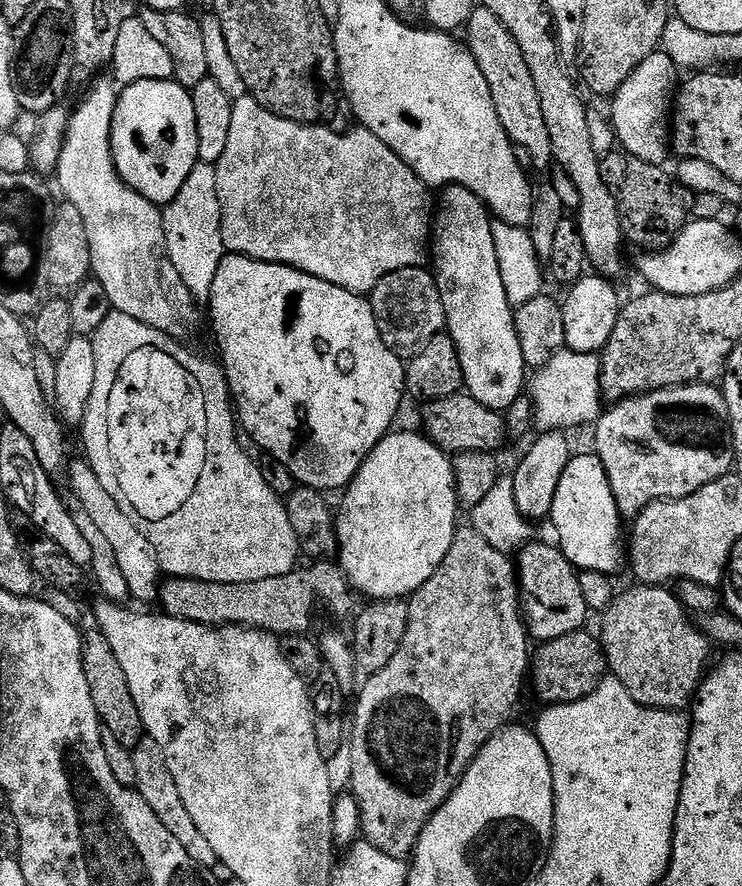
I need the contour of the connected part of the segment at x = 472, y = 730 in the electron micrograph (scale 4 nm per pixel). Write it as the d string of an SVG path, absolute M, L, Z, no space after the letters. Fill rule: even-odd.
M471 526L457 527L454 542L450 546L446 558L442 558L442 566L434 570L430 582L426 582L412 593L407 601L410 618L406 626L406 638L402 638L402 646L398 646L398 654L386 662L382 670L371 673L368 680L359 685L360 697L356 700L356 717L350 720L350 748L352 744L352 788L350 794L358 802L360 811L360 830L363 839L369 840L382 854L390 854L390 858L407 861L416 851L416 843L431 816L444 805L446 798L455 790L464 776L465 770L472 765L472 759L490 742L495 732L500 731L509 723L512 711L520 700L520 691L526 688L526 677L530 672L530 637L524 622L524 613L520 602L520 586L518 583L518 568L512 564L505 553L494 550L482 534L478 534Z

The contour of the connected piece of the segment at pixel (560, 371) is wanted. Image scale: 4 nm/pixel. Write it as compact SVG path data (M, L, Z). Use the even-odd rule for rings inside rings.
M563 347L530 380L530 397L535 408L535 427L541 433L563 433L564 428L595 425L602 415L600 394L601 357L594 353L576 353ZM532 386L532 390L531 390Z

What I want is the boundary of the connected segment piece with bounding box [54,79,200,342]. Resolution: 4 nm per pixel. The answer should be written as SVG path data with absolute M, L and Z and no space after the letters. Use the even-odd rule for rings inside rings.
M97 79L96 85L92 88L92 97L85 102L80 108L77 116L71 117L68 125L68 135L64 137L64 149L60 155L60 161L56 164L54 175L60 179L60 188L64 191L63 199L74 206L74 210L78 210L78 214L82 214L82 223L86 225L86 238L90 238L90 262L92 263L91 275L102 286L102 290L106 290L106 298L110 298L113 309L122 314L130 314L130 318L138 318L138 322L142 322L146 326L150 326L154 330L158 330L167 336L173 336L175 340L188 342L188 339L195 334L200 328L200 312L196 309L196 300L193 289L186 286L186 282L182 282L182 278L176 269L176 263L170 258L168 247L166 246L166 234L164 233L164 213L157 205L151 204L146 198L142 198L142 194L138 194L132 187L125 182L118 174L116 163L114 162L114 154L112 153L112 123L114 122L114 110L116 109L116 98L118 88L111 79Z

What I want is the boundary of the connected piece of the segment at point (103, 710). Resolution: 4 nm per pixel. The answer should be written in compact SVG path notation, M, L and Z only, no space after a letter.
M92 630L92 633L83 637L84 657L82 666L86 670L86 683L90 686L90 698L94 698L94 710L98 710L103 731L114 734L122 746L134 749L145 739L146 733L142 726L142 714L138 714L138 706L134 706L134 698L130 694L130 685L126 682L126 674L122 665L114 655L110 642L99 630Z

